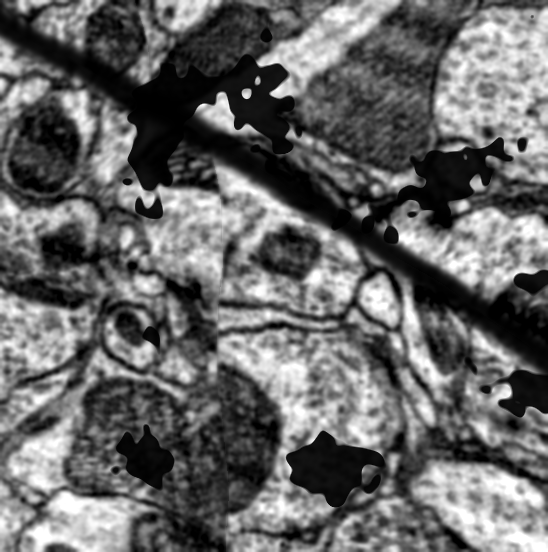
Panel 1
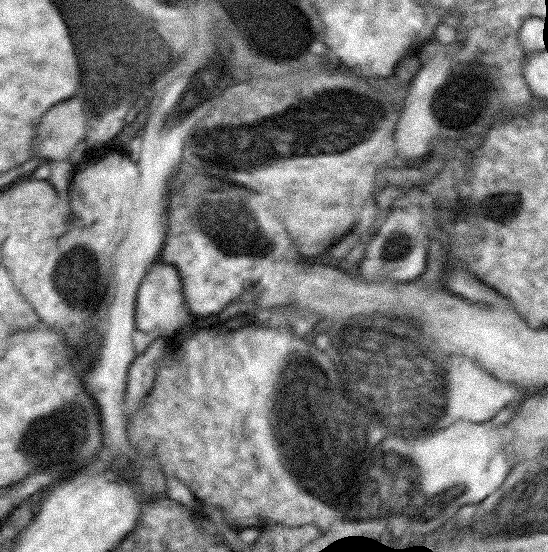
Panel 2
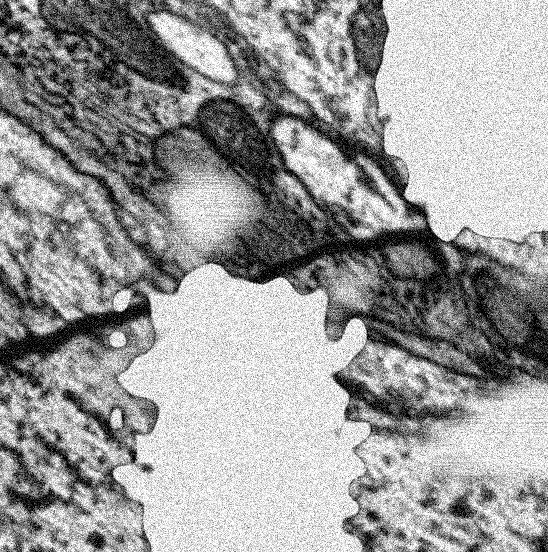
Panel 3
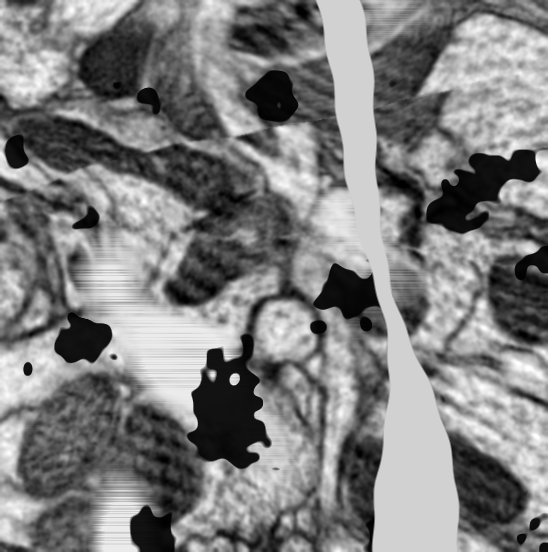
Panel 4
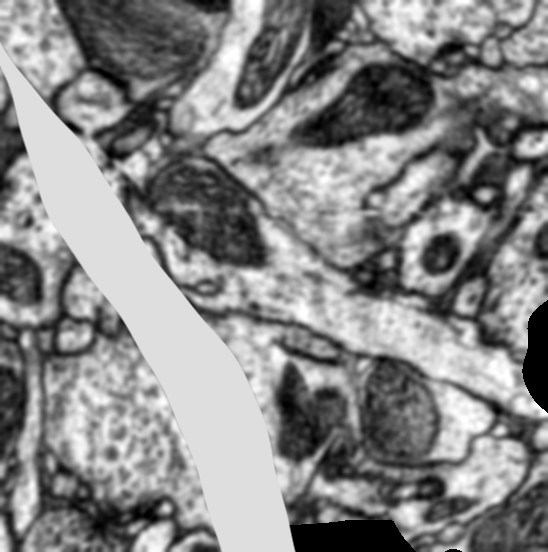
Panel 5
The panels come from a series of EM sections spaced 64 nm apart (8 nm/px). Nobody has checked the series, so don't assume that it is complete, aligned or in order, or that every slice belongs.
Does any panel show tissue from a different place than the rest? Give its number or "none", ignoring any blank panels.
3

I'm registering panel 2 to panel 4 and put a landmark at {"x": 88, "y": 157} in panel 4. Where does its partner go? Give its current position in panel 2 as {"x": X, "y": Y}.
{"x": 323, "y": 129}

